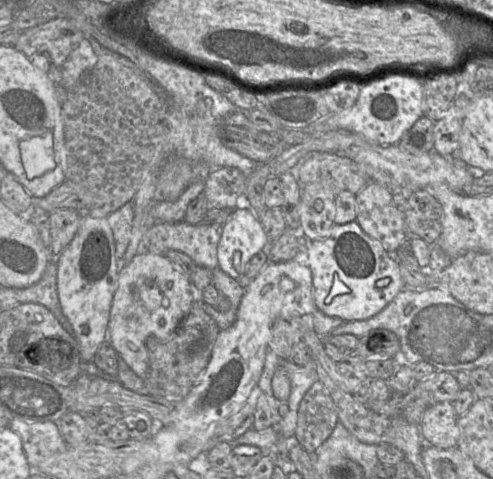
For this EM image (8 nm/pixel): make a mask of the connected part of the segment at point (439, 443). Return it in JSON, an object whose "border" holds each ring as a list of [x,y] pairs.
{"border":[[[452,402],[428,406],[418,424],[424,443],[439,449],[456,447],[459,436],[457,421],[458,415]]]}

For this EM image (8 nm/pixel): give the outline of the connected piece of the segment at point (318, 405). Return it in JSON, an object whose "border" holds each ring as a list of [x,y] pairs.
{"border":[[[318,380],[300,402],[294,436],[307,452],[313,453],[331,435],[337,423],[333,401]]]}

